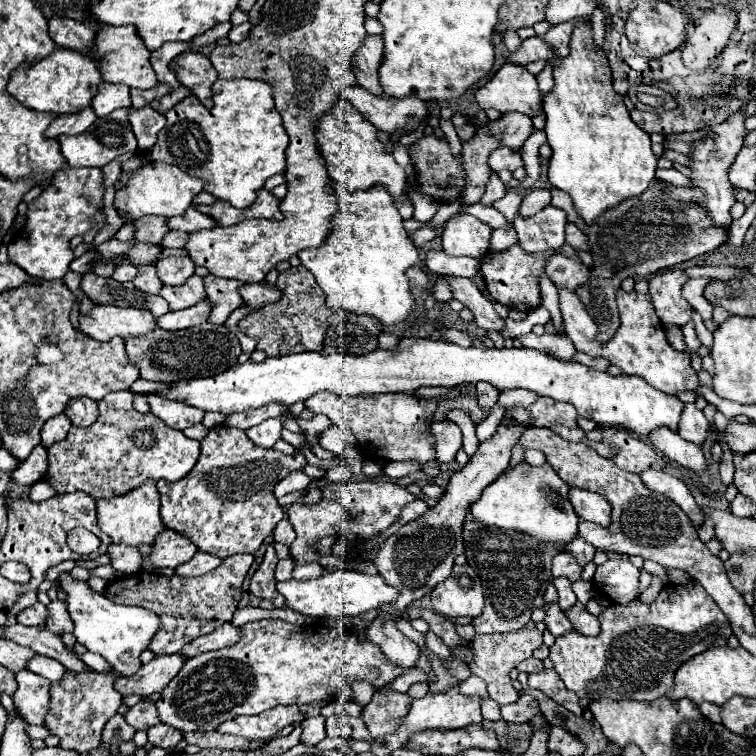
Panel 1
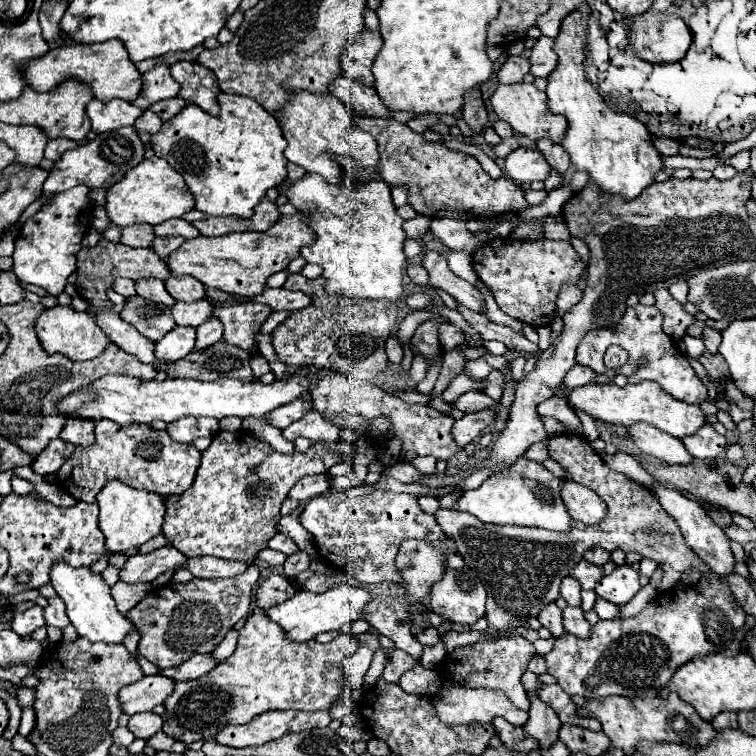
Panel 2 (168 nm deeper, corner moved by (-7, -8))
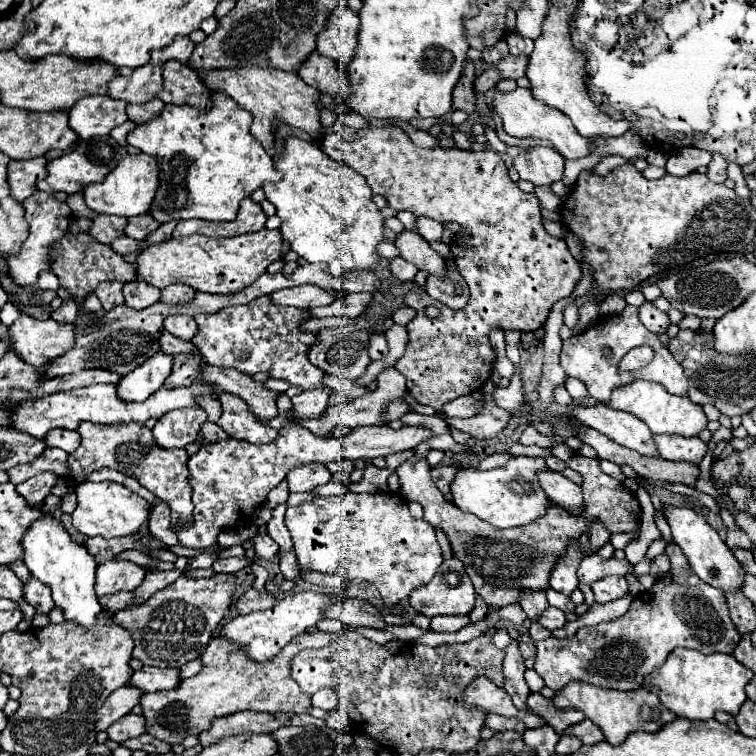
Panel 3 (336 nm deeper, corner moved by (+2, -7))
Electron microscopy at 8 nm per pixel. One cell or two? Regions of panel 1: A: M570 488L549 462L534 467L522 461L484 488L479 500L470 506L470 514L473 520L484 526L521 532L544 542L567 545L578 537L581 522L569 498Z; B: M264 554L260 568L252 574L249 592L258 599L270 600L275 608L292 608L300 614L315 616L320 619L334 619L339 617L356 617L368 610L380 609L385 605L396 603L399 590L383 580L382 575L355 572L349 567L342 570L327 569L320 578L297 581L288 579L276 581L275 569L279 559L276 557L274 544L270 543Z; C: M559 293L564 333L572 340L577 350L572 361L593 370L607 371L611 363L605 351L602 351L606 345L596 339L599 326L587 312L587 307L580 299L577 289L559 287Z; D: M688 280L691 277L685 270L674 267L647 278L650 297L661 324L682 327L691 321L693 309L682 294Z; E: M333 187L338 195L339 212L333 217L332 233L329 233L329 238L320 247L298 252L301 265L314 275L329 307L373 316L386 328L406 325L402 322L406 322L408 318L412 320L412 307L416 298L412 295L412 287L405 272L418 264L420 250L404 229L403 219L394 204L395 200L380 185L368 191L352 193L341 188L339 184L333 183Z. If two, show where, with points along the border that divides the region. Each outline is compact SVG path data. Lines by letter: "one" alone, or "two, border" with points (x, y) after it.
A: one
B: two, border (277, 581), (275, 588), (283, 597), (285, 606)
C: two, border (577, 352), (585, 352), (593, 356), (604, 355)
D: one
E: one

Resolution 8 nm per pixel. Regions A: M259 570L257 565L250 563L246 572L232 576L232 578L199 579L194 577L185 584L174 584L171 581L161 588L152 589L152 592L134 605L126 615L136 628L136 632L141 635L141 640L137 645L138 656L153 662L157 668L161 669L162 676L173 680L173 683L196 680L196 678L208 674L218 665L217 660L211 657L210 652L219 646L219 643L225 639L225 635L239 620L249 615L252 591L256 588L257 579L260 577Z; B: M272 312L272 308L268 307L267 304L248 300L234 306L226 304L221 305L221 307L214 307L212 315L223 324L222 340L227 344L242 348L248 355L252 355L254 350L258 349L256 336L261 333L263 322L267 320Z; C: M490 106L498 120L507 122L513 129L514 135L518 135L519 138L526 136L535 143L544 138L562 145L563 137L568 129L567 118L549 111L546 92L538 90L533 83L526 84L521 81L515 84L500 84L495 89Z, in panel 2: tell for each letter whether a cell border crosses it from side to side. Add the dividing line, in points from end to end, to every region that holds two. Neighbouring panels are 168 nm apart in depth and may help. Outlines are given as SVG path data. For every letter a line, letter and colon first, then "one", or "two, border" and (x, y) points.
A: two, border (209, 653), (195, 653), (178, 665), (161, 670)
B: one
C: one

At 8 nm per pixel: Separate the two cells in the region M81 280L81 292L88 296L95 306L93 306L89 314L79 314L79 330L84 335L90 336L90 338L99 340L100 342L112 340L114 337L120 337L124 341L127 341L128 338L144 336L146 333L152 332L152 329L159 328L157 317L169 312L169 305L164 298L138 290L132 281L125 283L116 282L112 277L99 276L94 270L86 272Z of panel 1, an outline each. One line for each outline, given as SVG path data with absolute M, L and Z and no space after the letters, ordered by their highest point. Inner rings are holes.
M95 271L86 272L81 279L80 290L96 306L117 305L145 308L153 316L160 317L169 312L169 305L159 295L146 294L134 286L133 282L116 282L112 277L103 277Z
M117 305L93 306L89 314L79 314L79 330L90 338L105 342L114 337L128 338L144 336L159 328L157 317L145 308Z

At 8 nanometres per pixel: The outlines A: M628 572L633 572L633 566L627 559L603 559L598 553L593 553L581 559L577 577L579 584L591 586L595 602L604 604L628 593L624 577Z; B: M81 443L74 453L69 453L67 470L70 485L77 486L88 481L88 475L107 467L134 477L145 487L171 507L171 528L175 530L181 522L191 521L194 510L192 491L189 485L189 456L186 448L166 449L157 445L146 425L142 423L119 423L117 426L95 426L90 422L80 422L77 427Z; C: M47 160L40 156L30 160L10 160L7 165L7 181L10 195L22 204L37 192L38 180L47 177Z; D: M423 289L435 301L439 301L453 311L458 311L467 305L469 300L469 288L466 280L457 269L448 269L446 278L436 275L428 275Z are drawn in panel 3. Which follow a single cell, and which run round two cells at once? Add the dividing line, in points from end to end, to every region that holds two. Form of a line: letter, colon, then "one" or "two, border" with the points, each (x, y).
A: two, border (623, 576), (617, 573), (606, 574), (598, 578), (591, 586)
B: one
C: one
D: one

